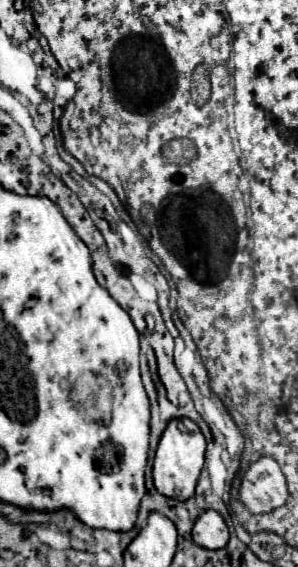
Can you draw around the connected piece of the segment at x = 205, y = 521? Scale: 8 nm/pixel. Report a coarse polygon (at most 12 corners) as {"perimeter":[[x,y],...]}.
{"perimeter":[[205,510],[193,540],[207,550],[225,548],[229,530],[221,514]]}

